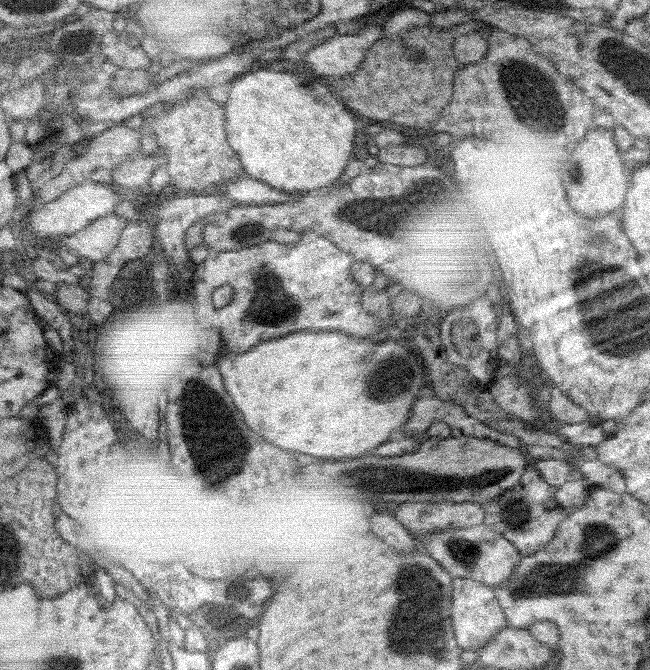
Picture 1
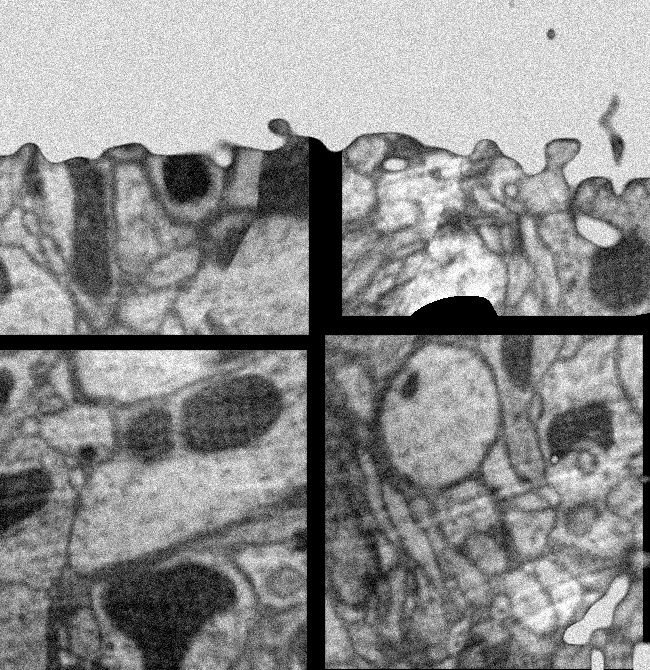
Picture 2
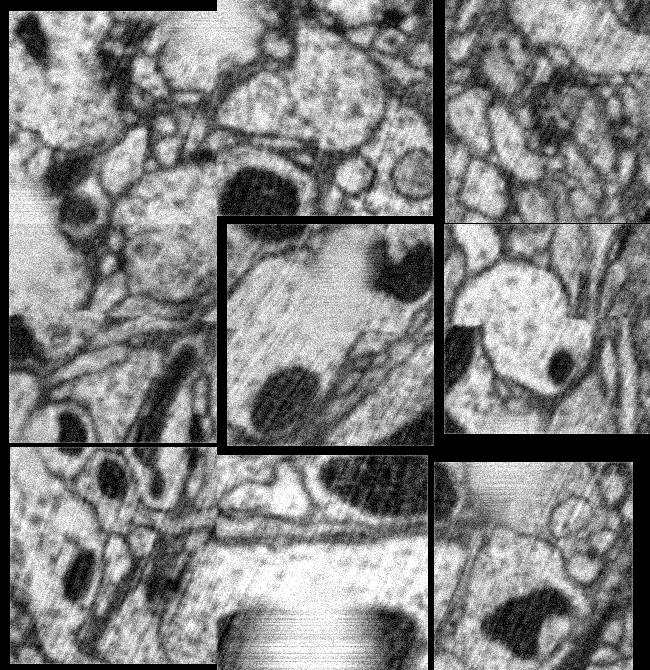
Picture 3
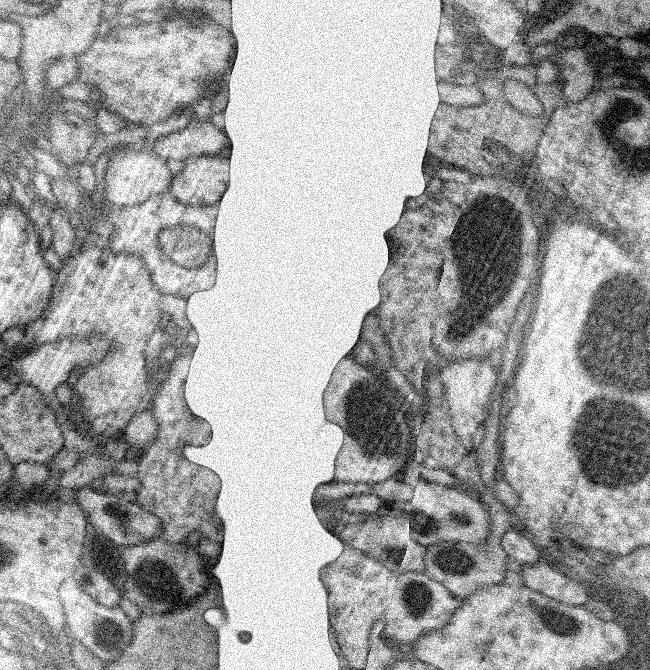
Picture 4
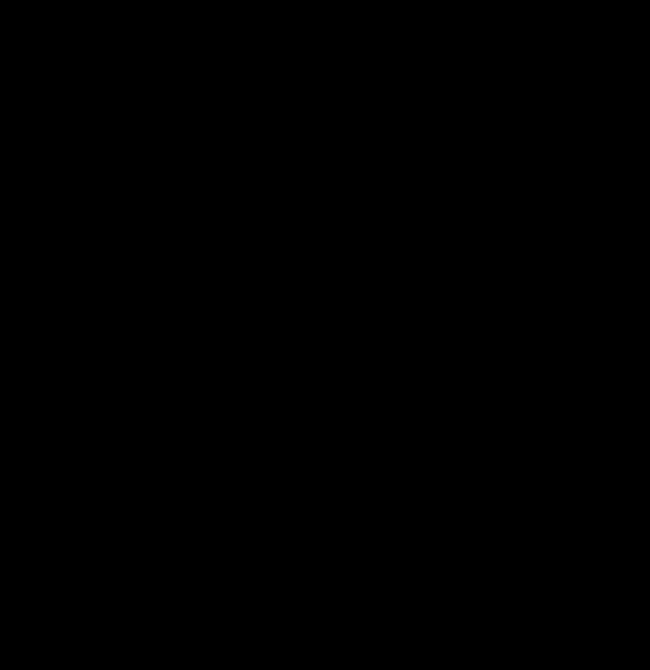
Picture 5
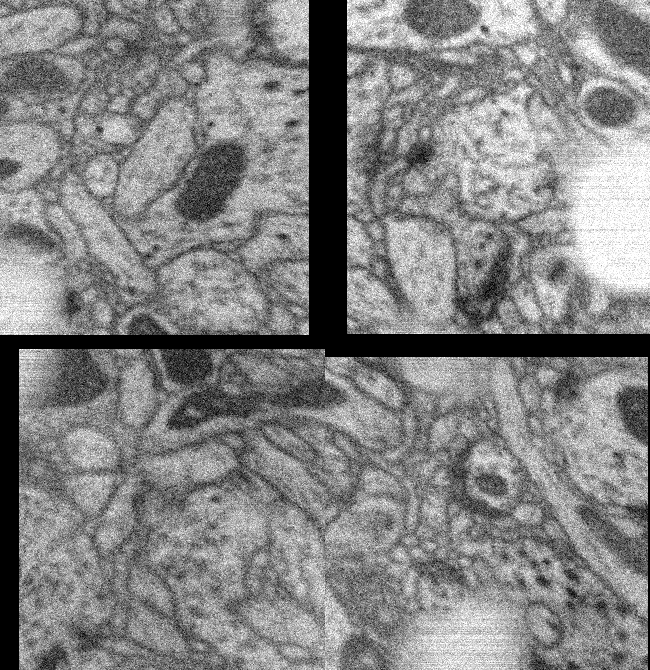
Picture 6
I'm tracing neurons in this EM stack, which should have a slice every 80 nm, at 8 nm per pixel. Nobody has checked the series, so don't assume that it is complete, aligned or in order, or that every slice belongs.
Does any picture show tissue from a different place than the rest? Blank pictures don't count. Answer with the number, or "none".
6

